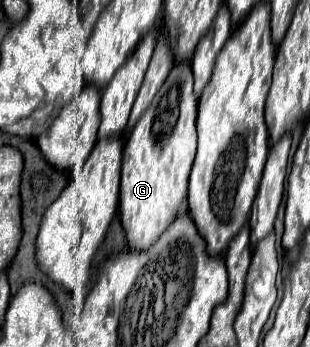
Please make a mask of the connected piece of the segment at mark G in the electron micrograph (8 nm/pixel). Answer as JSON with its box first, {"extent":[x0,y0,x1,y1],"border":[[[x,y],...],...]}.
{"extent":[119,61,197,251],"border":[[[179,61],[171,69],[165,85],[153,97],[149,109],[141,115],[141,121],[133,127],[125,149],[123,149],[123,165],[121,165],[121,189],[119,189],[119,215],[123,229],[127,231],[129,247],[137,251],[149,249],[159,235],[169,227],[169,223],[177,217],[181,203],[187,199],[187,179],[193,165],[197,149],[197,97],[193,93],[193,75],[189,69],[189,61]]]}

